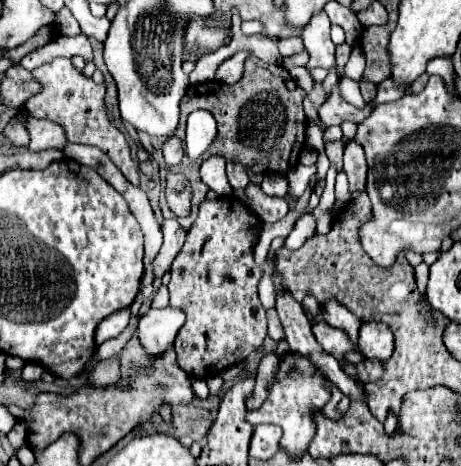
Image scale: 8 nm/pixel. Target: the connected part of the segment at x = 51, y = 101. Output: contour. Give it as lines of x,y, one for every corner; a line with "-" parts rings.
62,57
34,69
32,75
44,85
44,89
42,93
28,99
24,109
38,119
52,119
60,123
66,129
70,143
94,145
102,149
132,185
140,185
140,171
138,171
138,165
130,157
130,147
124,135
108,121
106,105
104,105
104,91
106,91
104,83
96,85
92,79
86,79
82,73
74,69
70,59
62,59

